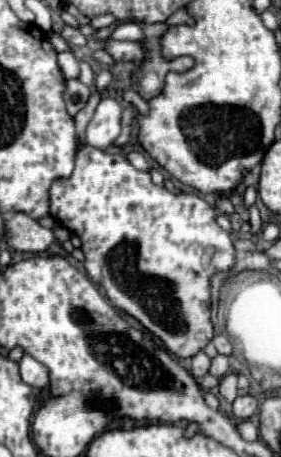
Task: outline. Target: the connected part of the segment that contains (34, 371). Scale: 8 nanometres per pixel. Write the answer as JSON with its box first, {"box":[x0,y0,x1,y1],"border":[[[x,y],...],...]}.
{"box":[20,353,50,389],"border":[[[24,353],[24,357],[20,359],[20,375],[22,379],[32,385],[32,387],[38,387],[38,389],[44,389],[48,387],[50,383],[50,373],[48,373],[48,367],[38,363],[32,355]]]}

